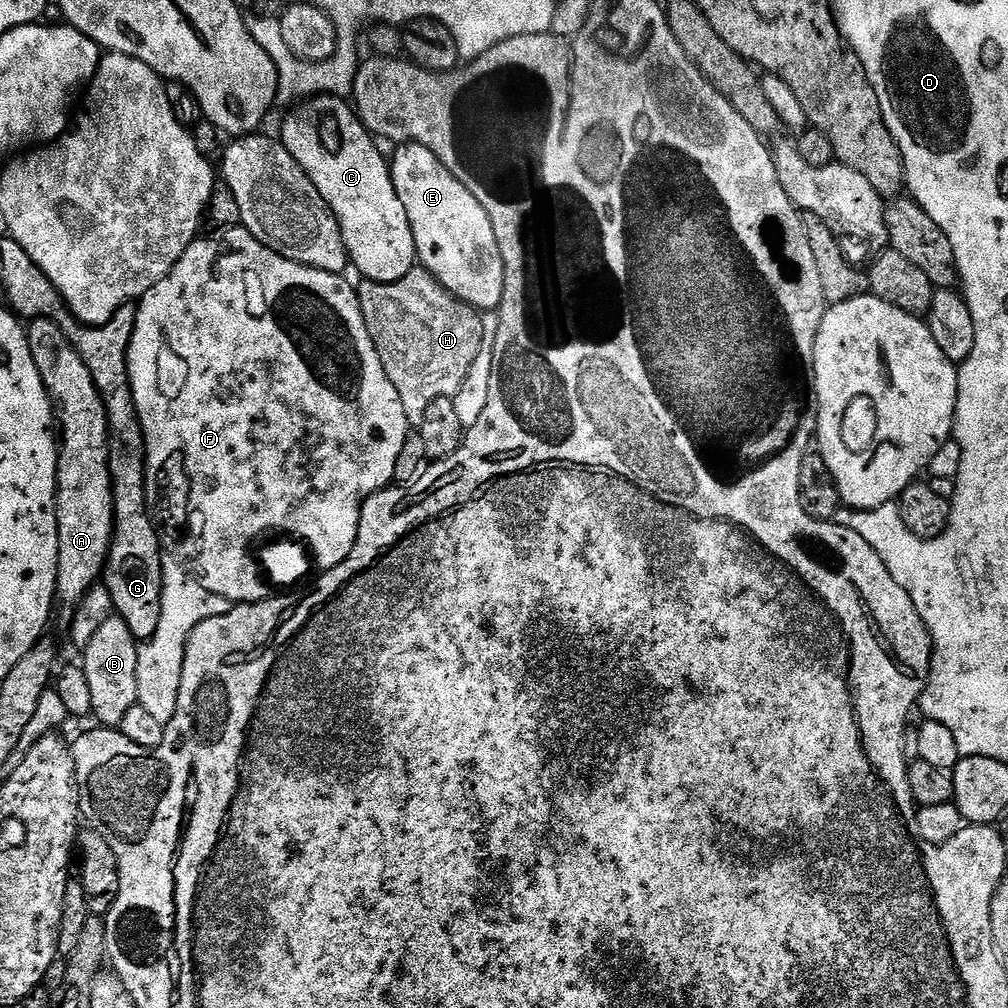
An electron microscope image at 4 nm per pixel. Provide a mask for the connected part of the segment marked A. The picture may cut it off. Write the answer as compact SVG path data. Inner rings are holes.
M34 320L27 325L28 345L38 366L48 399L58 417L58 466L56 467L56 517L58 518L58 578L56 599L62 605L75 606L86 593L103 577L104 563L112 545L112 526L116 522L116 511L112 505L112 475L108 469L108 411L96 389L94 378L82 362L80 355L62 334L62 330L49 320Z

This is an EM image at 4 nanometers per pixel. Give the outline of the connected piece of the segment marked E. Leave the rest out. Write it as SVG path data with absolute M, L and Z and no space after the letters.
M401 143L400 148L390 156L392 181L398 198L402 198L402 206L406 206L406 218L410 222L410 230L414 234L416 259L440 285L477 310L496 310L502 302L504 289L504 263L502 254L498 254L498 238L494 238L494 226L490 226L490 218L486 210L482 210L482 202L442 166L442 162L426 146L421 144Z

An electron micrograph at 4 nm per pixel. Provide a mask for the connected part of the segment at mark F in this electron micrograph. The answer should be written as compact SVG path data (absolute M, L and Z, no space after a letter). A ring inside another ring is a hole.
M243 226L225 227L216 233L218 233L217 236L212 236L209 240L203 240L203 238L193 240L186 250L186 254L182 254L182 258L178 258L174 270L170 270L170 274L166 274L166 278L162 278L162 282L158 282L146 295L140 297L136 309L134 334L128 347L128 377L132 387L132 401L138 410L138 418L144 435L146 460L150 465L144 469L144 485L146 488L156 488L156 484L160 484L160 488L156 488L156 492L164 492L164 504L168 504L168 516L176 516L176 512L180 512L180 516L184 516L184 508L188 508L188 524L192 524L190 530L192 536L188 536L188 544L184 544L184 568L198 583L206 586L206 590L210 590L210 594L222 594L222 598L241 604L256 604L259 600L271 600L273 595L278 593L280 580L284 580L284 576L296 576L296 580L300 580L300 576L304 576L304 572L308 572L308 568L328 568L328 564L340 564L340 556L344 556L344 552L355 553L357 551L356 539L358 538L358 526L360 525L360 507L375 492L379 492L380 489L389 487L393 483L394 466L398 466L398 454L402 454L402 446L408 440L410 425L406 414L402 410L398 390L394 390L394 384L390 382L390 378L378 358L374 342L366 330L366 322L360 309L360 298L357 289L355 287L351 288L344 281L345 277L343 275L334 272L323 272L298 262L290 262L286 258L274 254L274 250L262 246L262 242L254 239ZM168 456L176 456L176 460L184 460L184 470L180 472L160 472L160 476L156 476L156 471L153 468L161 468L168 460ZM292 560L296 560L296 568L288 568L288 564L292 564Z

